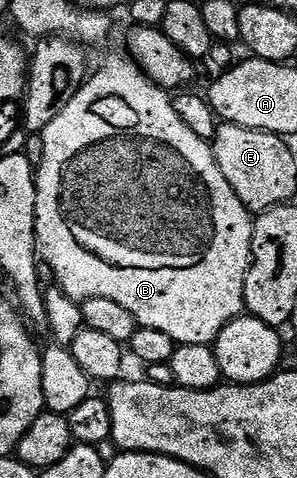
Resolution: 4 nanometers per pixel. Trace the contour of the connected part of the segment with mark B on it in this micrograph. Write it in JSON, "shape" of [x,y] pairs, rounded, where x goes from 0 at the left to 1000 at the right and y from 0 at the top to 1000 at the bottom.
{"shape":[[[438,119],[374,121],[333,149],[310,153],[303,161],[279,174],[279,182],[246,201],[246,209],[232,209],[232,218],[219,218],[219,226],[205,226],[205,234],[178,249],[178,259],[165,259],[138,276],[145,289],[145,333],[125,339],[125,362],[118,366],[118,391],[125,393],[125,460],[118,462],[118,513],[125,529],[155,554],[172,559],[172,569],[195,605],[215,607],[236,623],[276,636],[303,623],[350,623],[354,628],[380,628],[394,636],[407,636],[407,644],[434,644],[434,653],[448,653],[458,676],[468,682],[498,682],[502,686],[529,686],[529,695],[556,695],[556,703],[569,703],[599,722],[623,720],[677,720],[680,724],[710,724],[724,707],[744,695],[744,686],[758,686],[758,678],[771,678],[788,665],[808,663],[822,655],[818,638],[818,605],[825,603],[825,586],[832,584],[832,565],[845,559],[845,504],[852,502],[852,477],[859,467],[842,439],[825,435],[825,427],[811,427],[811,418],[798,418],[798,402],[785,402],[785,393],[771,393],[771,377],[758,377],[758,368],[744,368],[744,351],[731,351],[731,335],[724,320],[710,314],[710,301],[700,291],[663,285],[626,264],[609,251],[609,243],[596,243],[589,232],[589,215],[579,199],[552,188],[545,180],[512,172]]]}

